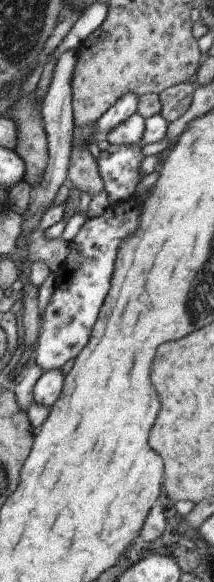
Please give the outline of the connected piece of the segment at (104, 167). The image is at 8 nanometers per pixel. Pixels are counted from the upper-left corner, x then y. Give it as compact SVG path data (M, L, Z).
M141 143L131 146L109 145L100 152L96 166L107 192L108 205L130 199L141 182L139 162L144 159L141 146Z

